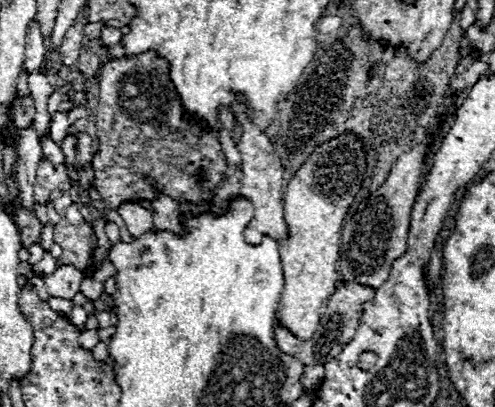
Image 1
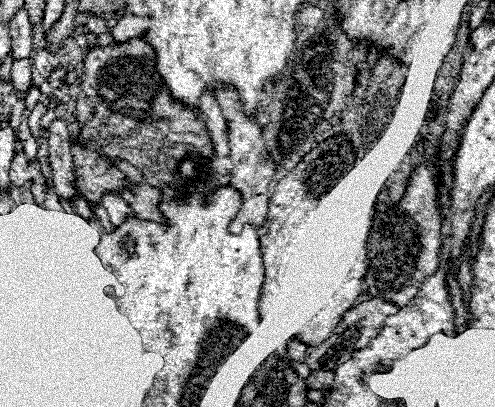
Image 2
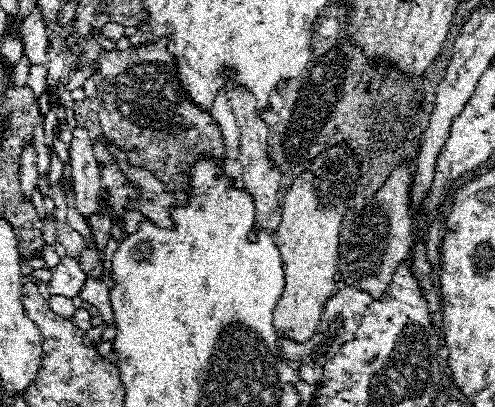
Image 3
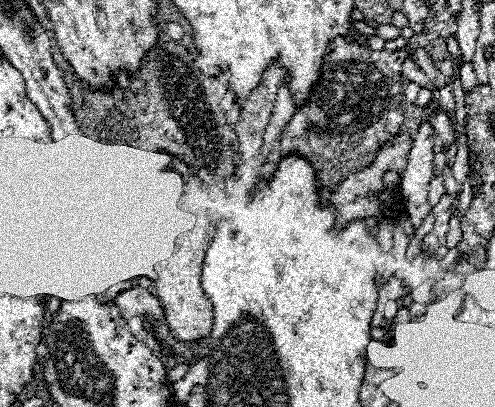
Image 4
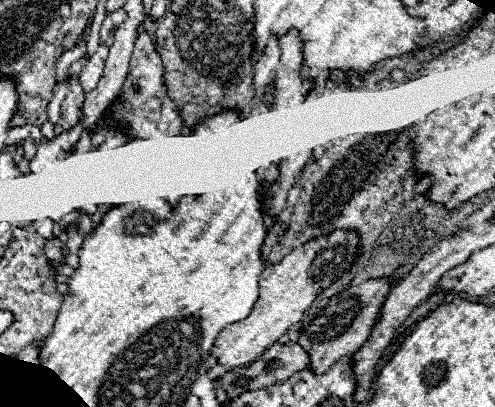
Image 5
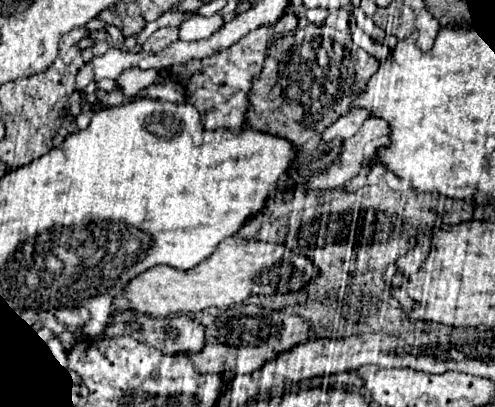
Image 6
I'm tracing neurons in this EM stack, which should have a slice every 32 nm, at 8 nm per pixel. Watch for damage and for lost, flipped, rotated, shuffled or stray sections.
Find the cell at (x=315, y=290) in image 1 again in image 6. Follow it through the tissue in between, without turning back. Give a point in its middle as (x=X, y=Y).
(x=236, y=271)

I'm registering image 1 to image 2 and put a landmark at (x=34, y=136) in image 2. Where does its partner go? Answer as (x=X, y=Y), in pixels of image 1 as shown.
(x=59, y=149)

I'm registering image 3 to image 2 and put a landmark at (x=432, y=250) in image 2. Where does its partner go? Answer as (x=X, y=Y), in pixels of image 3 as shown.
(x=402, y=234)

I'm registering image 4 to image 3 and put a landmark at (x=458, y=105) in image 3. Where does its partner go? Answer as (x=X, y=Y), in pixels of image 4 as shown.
(x=45, y=107)

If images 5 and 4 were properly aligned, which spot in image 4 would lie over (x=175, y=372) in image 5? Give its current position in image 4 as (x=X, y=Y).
(x=228, y=375)

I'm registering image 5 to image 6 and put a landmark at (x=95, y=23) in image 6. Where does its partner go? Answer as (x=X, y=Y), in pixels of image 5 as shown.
(x=9, y=137)

